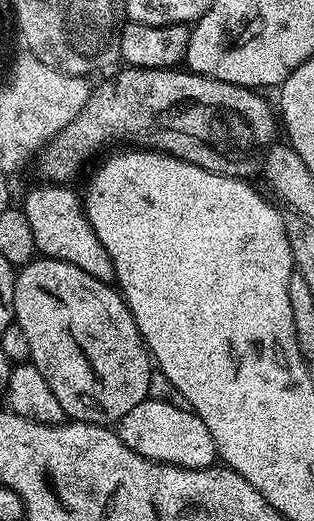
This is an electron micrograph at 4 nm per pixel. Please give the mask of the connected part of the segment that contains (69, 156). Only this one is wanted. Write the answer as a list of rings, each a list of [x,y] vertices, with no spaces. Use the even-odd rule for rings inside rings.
[[[122,67],[118,76],[105,80],[90,91],[87,102],[79,114],[58,136],[53,137],[44,149],[45,168],[57,182],[69,182],[77,167],[84,162],[89,152],[107,140],[119,138],[130,140],[133,146],[146,150],[165,152],[168,156],[191,162],[211,174],[252,177],[252,172],[259,168],[259,157],[274,143],[273,135],[279,132],[275,119],[275,108],[264,100],[260,91],[233,84],[230,80],[217,80],[214,76],[202,76],[199,72],[180,70],[176,67],[143,68]]]

